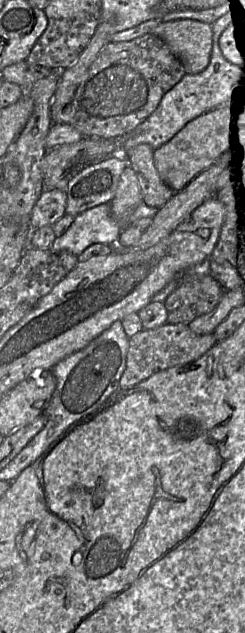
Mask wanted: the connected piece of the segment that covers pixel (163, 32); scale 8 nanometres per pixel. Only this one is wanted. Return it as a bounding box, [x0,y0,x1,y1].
[150,19,212,74]

